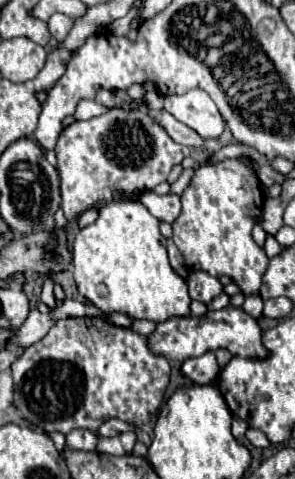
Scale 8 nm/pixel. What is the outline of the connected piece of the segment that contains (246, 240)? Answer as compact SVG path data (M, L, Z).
M242 159L220 163L202 161L188 189L180 195L182 213L174 221L174 243L180 249L188 271L206 271L214 277L228 275L244 297L256 295L268 269L268 255L252 239L252 227L264 205L264 189L254 169Z

